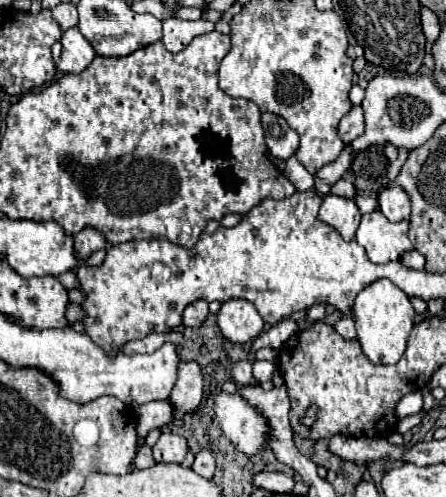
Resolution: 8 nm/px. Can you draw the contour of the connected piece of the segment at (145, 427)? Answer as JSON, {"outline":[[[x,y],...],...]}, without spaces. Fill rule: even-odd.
{"outline":[[[162,399],[162,401],[150,401],[142,407],[136,409],[136,417],[138,417],[138,435],[142,439],[148,437],[148,433],[152,429],[160,429],[162,425],[172,421],[172,413],[174,407],[170,403],[170,399]]]}

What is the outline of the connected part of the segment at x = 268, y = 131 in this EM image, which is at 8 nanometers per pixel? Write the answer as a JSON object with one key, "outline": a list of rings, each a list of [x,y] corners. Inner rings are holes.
{"outline":[[[264,111],[262,113],[262,127],[264,127],[266,145],[276,159],[286,161],[288,157],[292,157],[296,153],[298,133],[294,129],[290,129],[290,125],[286,123],[284,117]]]}

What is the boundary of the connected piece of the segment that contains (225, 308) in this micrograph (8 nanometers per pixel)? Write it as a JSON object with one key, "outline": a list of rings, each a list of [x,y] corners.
{"outline":[[[230,299],[222,303],[222,309],[218,311],[218,327],[228,341],[246,345],[260,335],[264,321],[250,301]]]}

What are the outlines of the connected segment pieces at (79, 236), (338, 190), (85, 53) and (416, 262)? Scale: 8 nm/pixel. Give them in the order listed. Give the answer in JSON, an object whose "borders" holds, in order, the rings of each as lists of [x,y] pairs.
{"borders":[[[[86,227],[86,229],[82,229],[82,231],[78,231],[74,235],[74,247],[78,247],[78,257],[86,259],[94,251],[104,249],[106,247],[106,239],[98,229]]],[[[340,179],[340,181],[336,181],[336,183],[332,185],[330,193],[332,193],[332,195],[342,195],[342,197],[348,197],[348,199],[352,199],[352,197],[356,195],[356,189],[354,189],[354,185],[352,185],[350,181],[346,181],[346,179]]],[[[78,27],[68,29],[62,35],[62,57],[58,61],[58,73],[60,75],[78,75],[82,73],[90,61],[96,57],[90,43],[84,39],[84,35],[78,31]]],[[[410,251],[410,255],[402,257],[402,263],[406,263],[408,267],[414,267],[414,269],[422,269],[426,265],[426,257],[418,251]]]]}

